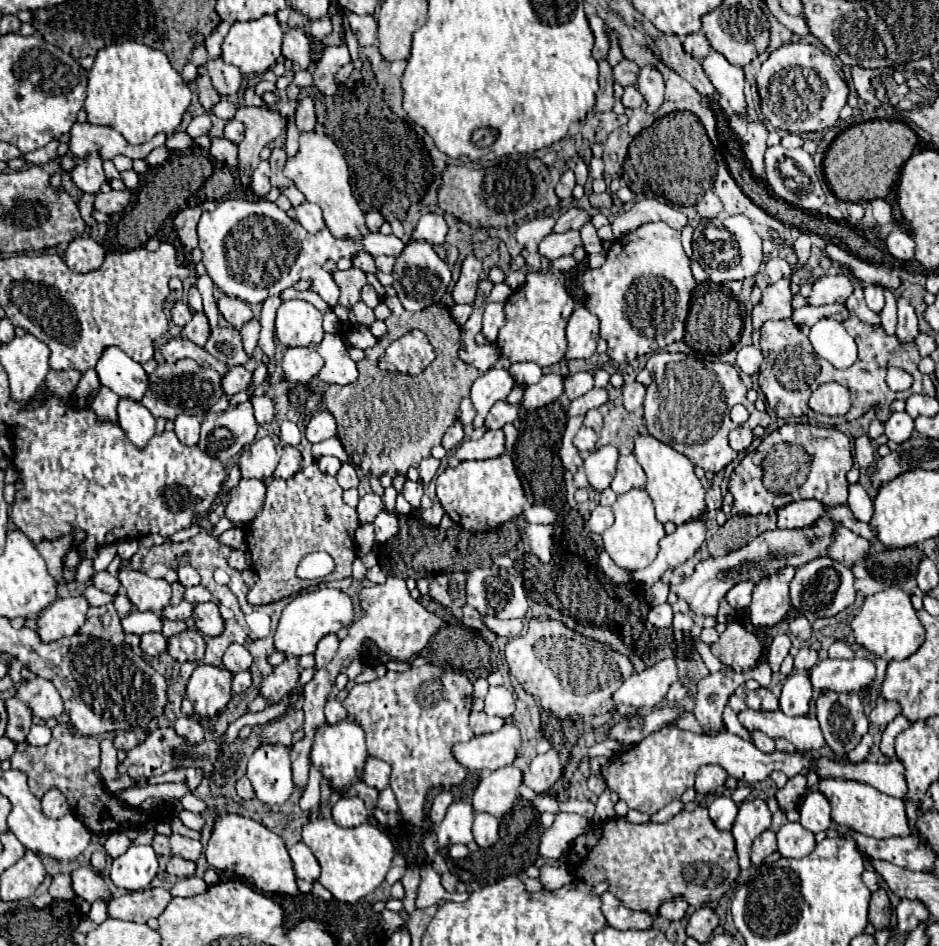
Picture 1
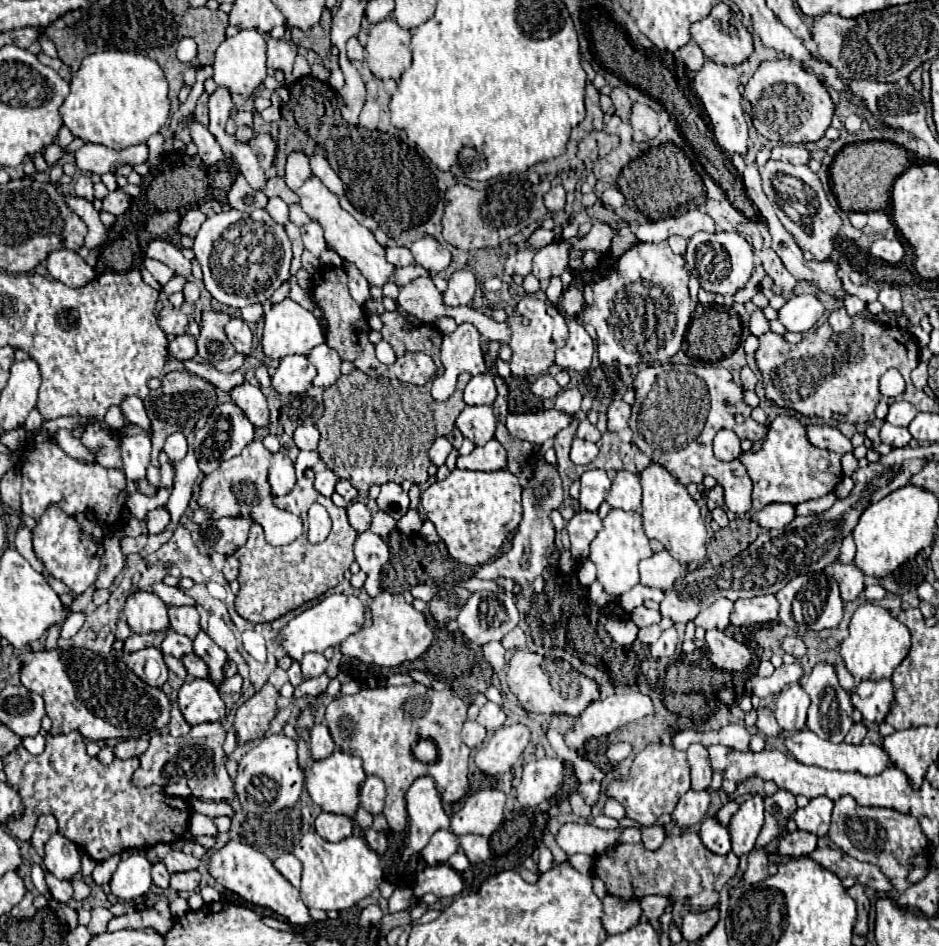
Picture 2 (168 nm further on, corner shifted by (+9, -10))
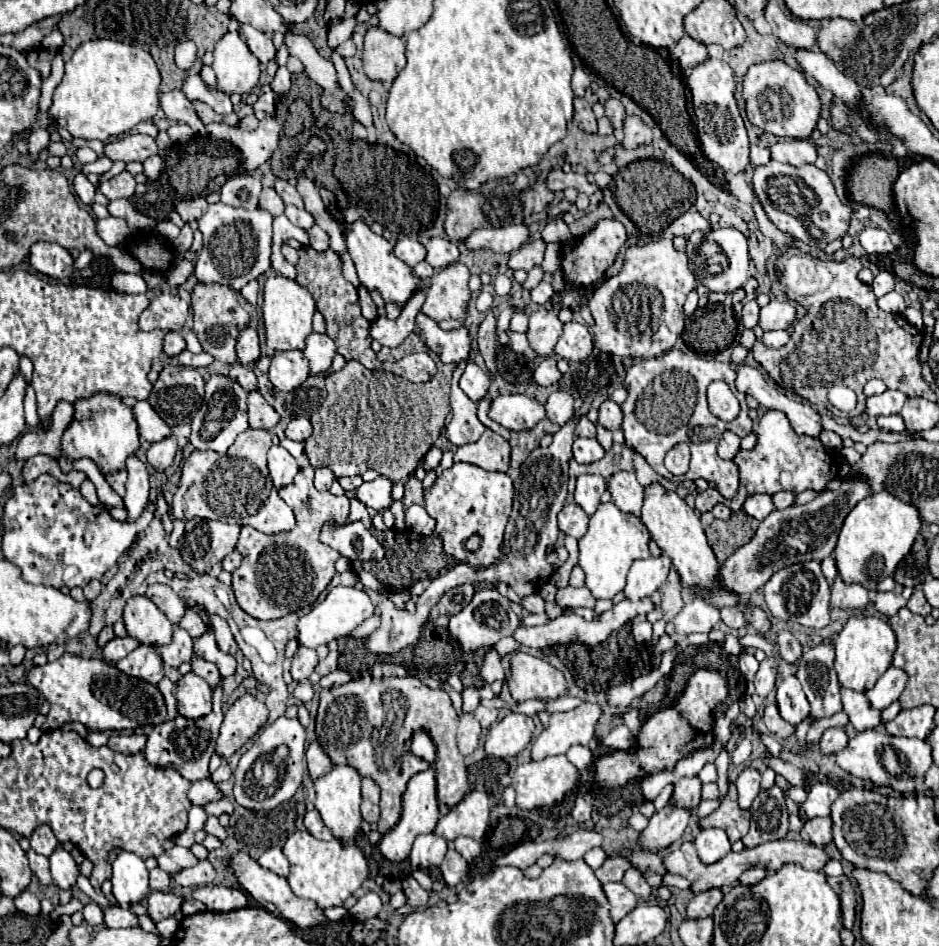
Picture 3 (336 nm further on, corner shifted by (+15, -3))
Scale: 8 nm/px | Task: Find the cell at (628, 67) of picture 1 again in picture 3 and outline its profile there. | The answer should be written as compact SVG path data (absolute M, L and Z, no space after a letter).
M609 97L605 101L605 115L611 119L613 127L615 127L615 135L619 135L619 131L623 129L623 119L625 119L625 107L619 99Z

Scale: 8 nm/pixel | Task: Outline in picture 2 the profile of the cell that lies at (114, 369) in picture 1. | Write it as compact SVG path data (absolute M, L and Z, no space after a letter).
M125 398L123 404L121 404L121 410L125 414L125 418L135 424L137 428L145 430L151 434L151 420L143 408L143 400L141 398Z

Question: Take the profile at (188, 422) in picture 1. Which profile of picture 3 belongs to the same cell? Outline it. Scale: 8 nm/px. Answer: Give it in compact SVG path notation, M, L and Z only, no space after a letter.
M169 435L165 439L161 439L161 443L153 443L147 451L147 463L155 469L155 471L163 471L173 463L173 457L177 453L179 445L177 445L177 437Z

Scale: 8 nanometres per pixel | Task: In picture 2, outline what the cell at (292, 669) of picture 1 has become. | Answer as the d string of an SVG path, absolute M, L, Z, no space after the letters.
M265 684L253 698L239 706L233 722L239 744L263 738L263 734L269 730L271 720L277 714L277 698L279 692L271 684Z

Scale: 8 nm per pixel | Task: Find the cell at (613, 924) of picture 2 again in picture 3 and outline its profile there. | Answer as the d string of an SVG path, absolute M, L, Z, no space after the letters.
M605 883L603 891L611 903L611 919L613 923L619 923L629 911L637 907L637 897L623 885L623 883Z

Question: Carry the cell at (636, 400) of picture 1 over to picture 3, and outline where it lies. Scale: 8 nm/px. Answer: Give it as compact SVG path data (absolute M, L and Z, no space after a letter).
M607 399L607 401L603 401L601 407L599 407L599 419L597 419L597 421L599 421L605 429L617 429L617 427L621 427L623 411L621 411L621 407L619 407L615 401Z

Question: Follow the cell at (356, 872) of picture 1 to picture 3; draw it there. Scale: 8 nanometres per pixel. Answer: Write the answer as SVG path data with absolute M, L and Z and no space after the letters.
M297 831L287 839L283 853L291 863L291 873L287 881L293 893L305 899L313 899L321 909L341 905L369 877L367 859L357 843L343 845L341 839L319 841L309 831Z

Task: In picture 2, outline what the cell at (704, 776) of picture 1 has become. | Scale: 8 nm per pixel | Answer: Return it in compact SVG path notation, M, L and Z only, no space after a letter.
M689 790L677 802L675 810L671 812L671 818L681 830L687 830L687 828L693 828L703 822L707 808L709 808L709 792L703 790L703 794L699 794L695 790Z

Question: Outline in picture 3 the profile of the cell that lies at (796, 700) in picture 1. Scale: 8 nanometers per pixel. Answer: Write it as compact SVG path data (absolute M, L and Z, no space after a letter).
M787 677L783 679L783 683L777 687L777 707L779 707L779 715L791 723L791 725L799 725L805 717L809 717L809 701L803 693L801 683L797 681L797 677Z

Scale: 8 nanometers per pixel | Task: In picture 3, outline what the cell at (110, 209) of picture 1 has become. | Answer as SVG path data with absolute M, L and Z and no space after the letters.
M127 171L119 177L113 177L109 183L103 183L99 189L107 199L130 198L135 194L136 181Z

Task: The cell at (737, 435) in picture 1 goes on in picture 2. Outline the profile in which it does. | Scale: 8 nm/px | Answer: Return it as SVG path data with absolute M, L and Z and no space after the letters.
M721 430L715 436L715 456L723 462L731 462L741 456L741 440L733 430Z

